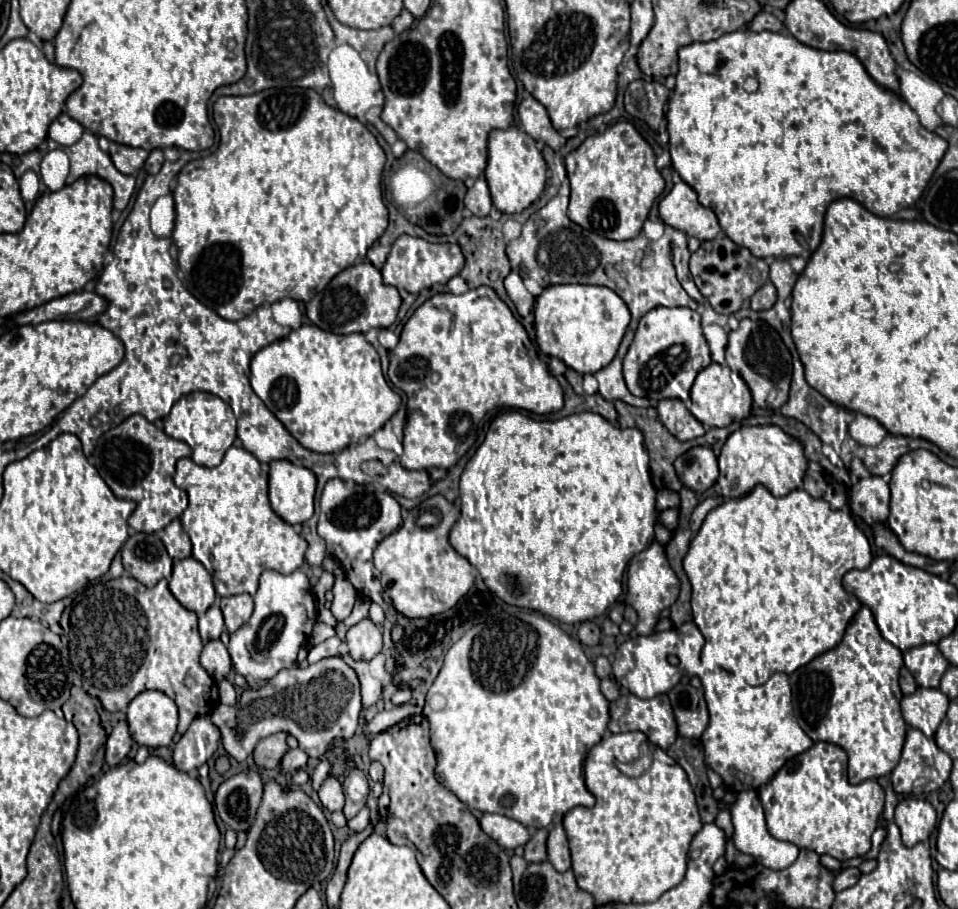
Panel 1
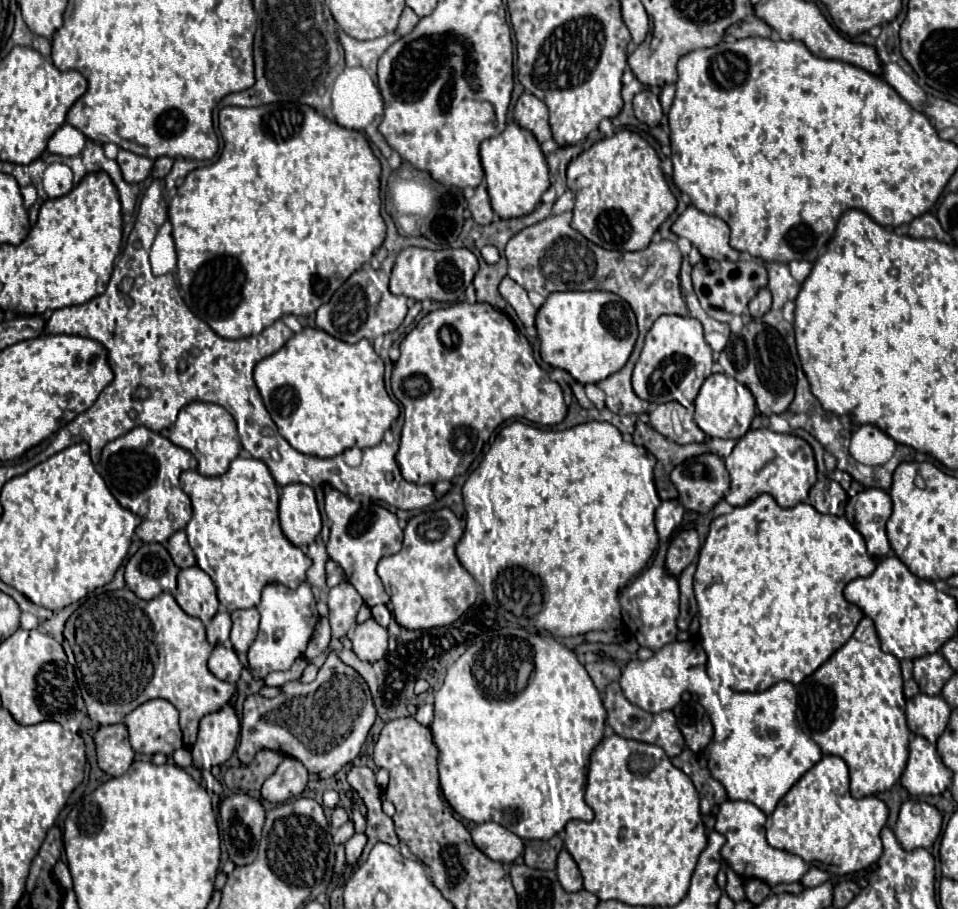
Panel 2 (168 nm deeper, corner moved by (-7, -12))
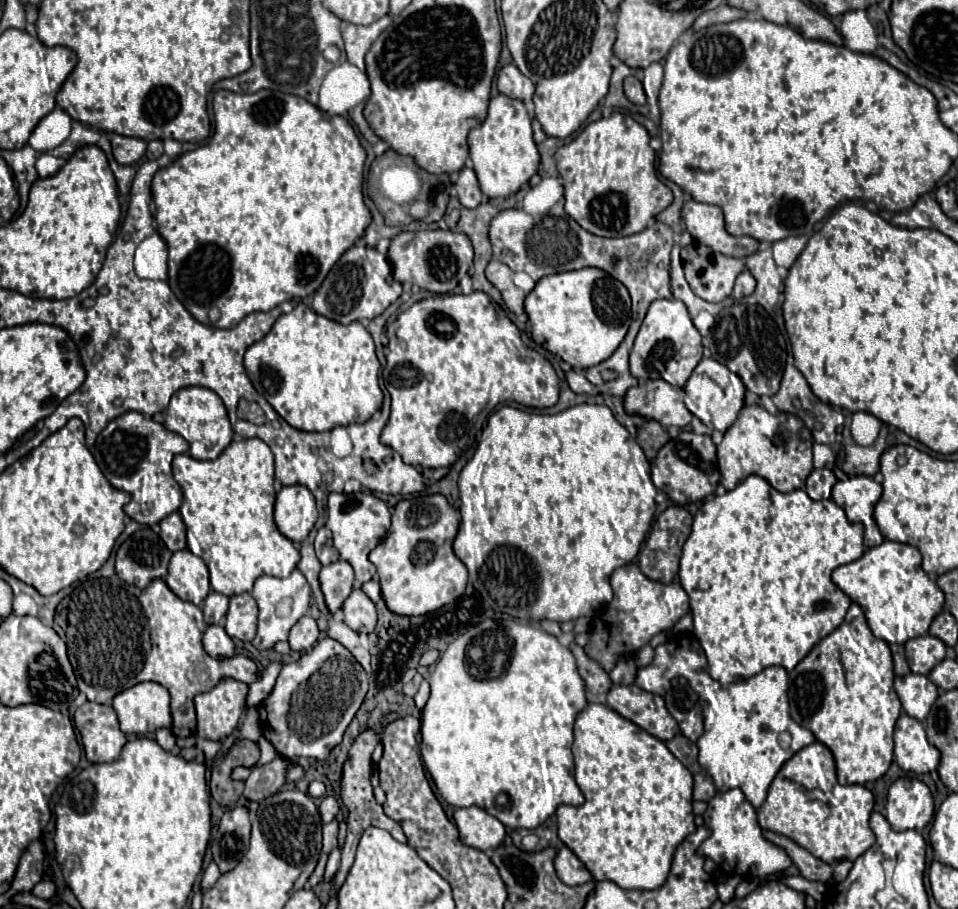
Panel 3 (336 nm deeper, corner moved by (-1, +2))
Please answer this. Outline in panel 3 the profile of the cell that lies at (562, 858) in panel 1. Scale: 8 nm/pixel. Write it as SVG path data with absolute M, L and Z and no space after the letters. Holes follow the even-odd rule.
M562 846L556 854L556 860L554 860L554 866L556 866L556 874L558 878L568 884L568 886L580 886L584 882L590 882L592 880L592 874L588 872L588 868L576 858L576 854L572 850L568 850L566 846Z

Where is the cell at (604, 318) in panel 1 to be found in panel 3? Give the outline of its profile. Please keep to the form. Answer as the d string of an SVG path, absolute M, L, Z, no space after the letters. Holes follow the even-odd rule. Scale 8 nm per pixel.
M582 268L540 278L526 296L524 310L532 324L532 340L580 370L610 358L632 322L626 286L600 268Z

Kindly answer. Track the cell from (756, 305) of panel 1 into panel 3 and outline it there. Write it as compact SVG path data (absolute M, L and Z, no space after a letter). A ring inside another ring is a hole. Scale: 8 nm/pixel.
M744 270L744 272L740 272L740 276L738 276L736 282L734 282L734 292L732 292L732 296L734 296L736 300L740 300L740 298L744 298L744 296L750 296L750 294L754 292L754 288L756 288L756 280L752 278L752 274L750 274L748 270Z

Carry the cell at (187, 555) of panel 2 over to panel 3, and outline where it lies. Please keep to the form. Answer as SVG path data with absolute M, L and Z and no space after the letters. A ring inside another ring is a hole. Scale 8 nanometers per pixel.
M172 512L160 522L160 538L164 540L170 552L186 548L186 528L180 512Z

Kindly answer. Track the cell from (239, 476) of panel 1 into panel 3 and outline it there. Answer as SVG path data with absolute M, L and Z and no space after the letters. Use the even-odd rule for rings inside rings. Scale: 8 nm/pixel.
M244 438L232 442L216 460L194 460L190 454L178 454L172 460L174 480L182 488L182 506L180 514L186 524L187 548L200 556L210 570L212 590L224 596L236 596L250 592L258 576L278 576L286 578L298 564L300 552L294 542L280 534L274 524L274 456L266 442L260 438Z

